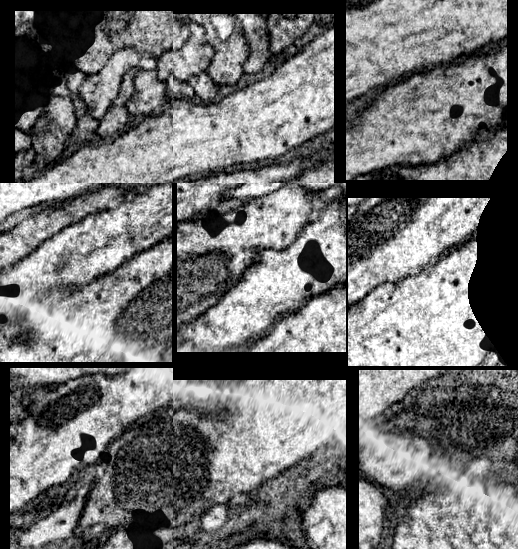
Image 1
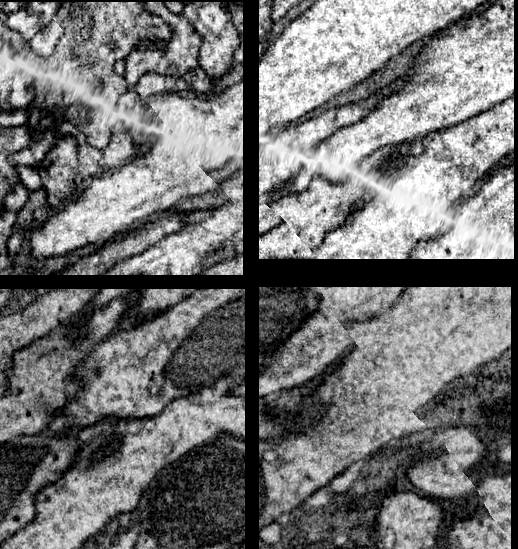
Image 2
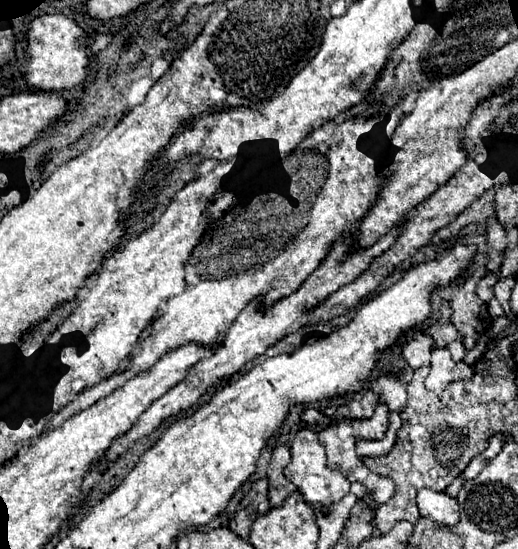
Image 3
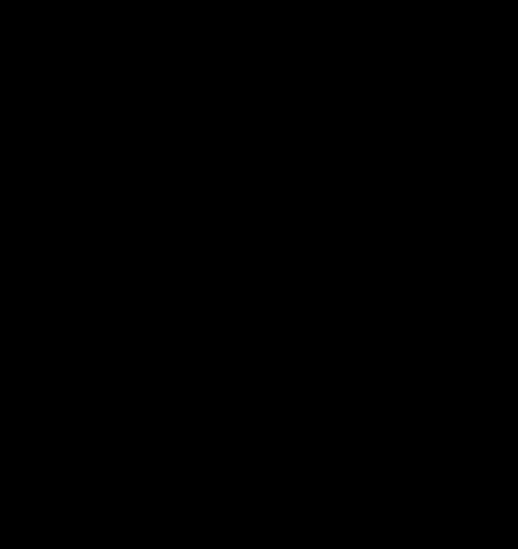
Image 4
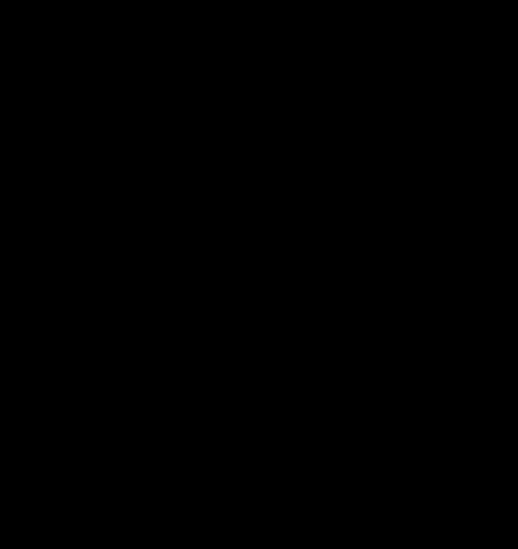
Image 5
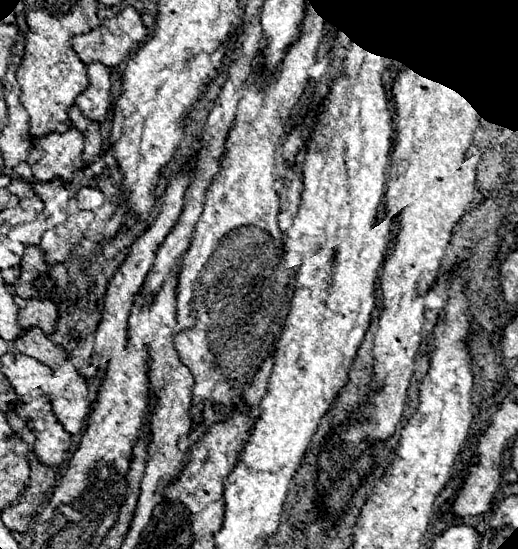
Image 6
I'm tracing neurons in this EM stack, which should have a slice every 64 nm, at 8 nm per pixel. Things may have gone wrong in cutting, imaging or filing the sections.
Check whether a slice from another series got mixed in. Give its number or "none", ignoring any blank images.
none

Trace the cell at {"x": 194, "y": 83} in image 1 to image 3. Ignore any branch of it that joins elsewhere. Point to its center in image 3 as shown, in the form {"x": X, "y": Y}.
{"x": 315, "y": 419}

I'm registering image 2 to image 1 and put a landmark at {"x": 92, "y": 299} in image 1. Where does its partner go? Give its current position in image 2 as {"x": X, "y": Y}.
{"x": 137, "y": 353}

